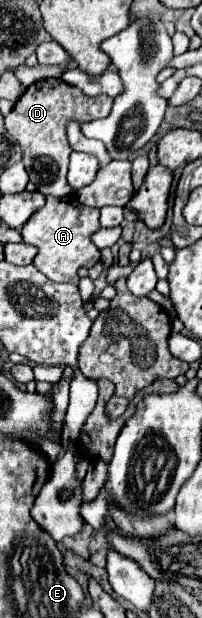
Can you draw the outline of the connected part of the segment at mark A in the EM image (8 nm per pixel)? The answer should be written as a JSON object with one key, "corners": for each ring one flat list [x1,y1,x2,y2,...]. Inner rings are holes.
{"corners":[[67,195,67,197,47,197,45,207,37,211,37,215,29,219,29,223,23,225,21,235,25,243,35,245,39,249,33,265,43,275,47,275,55,283,79,285,79,275,77,275,79,267,91,269,101,257,101,251,91,241,91,235,97,229,101,229,99,209,89,209,77,199,77,195]]}

